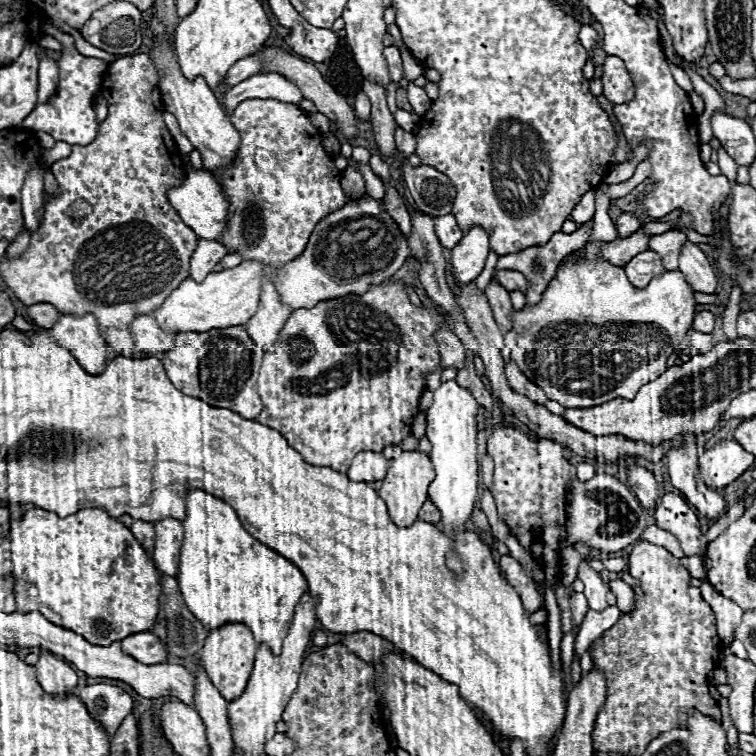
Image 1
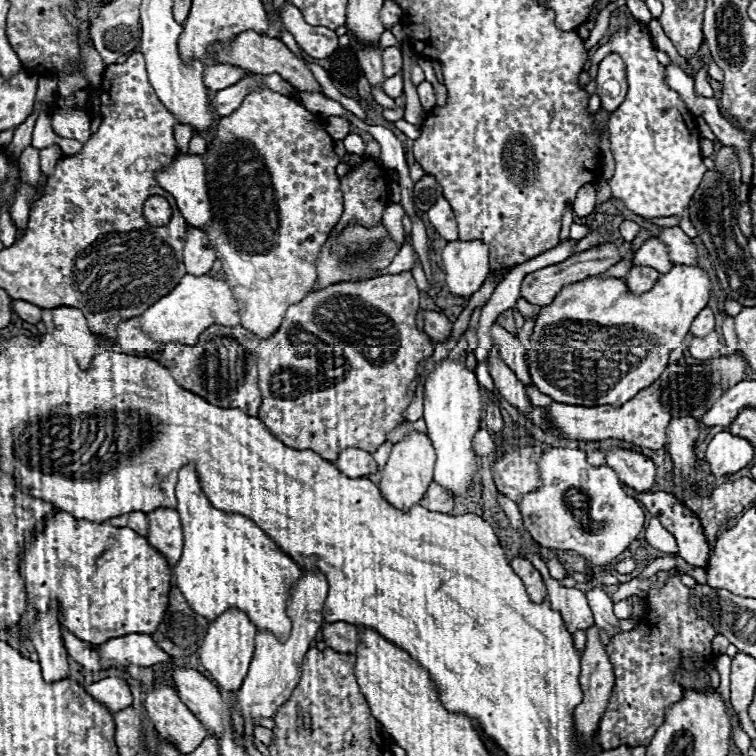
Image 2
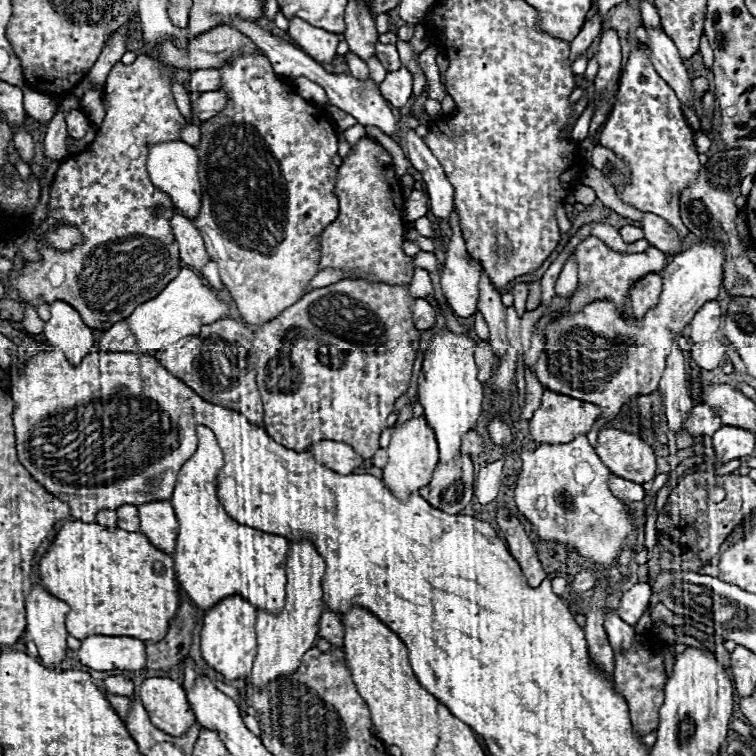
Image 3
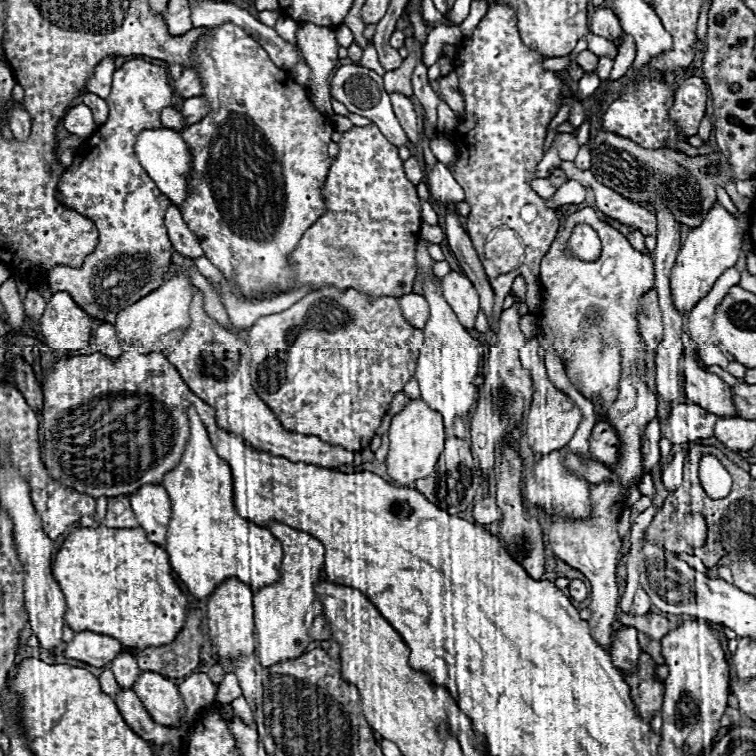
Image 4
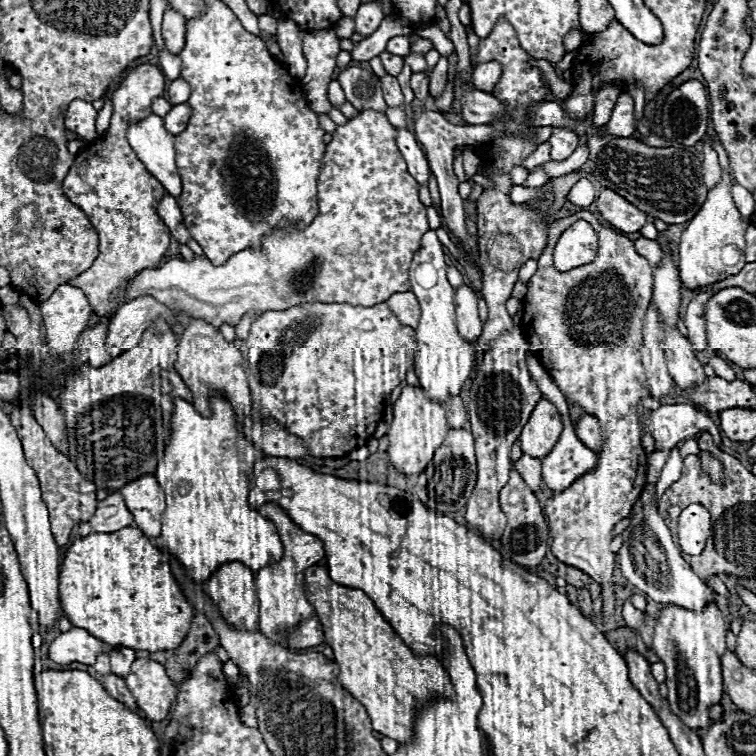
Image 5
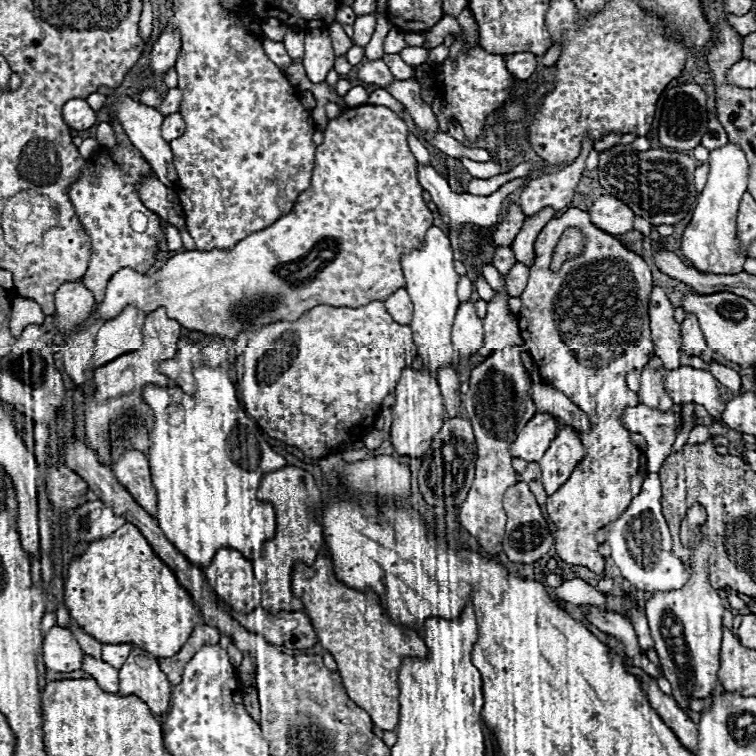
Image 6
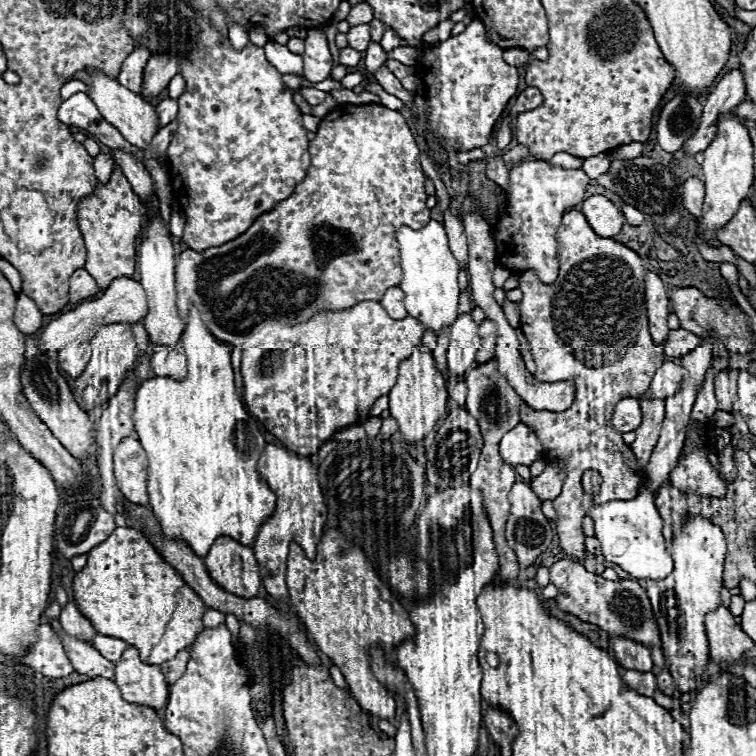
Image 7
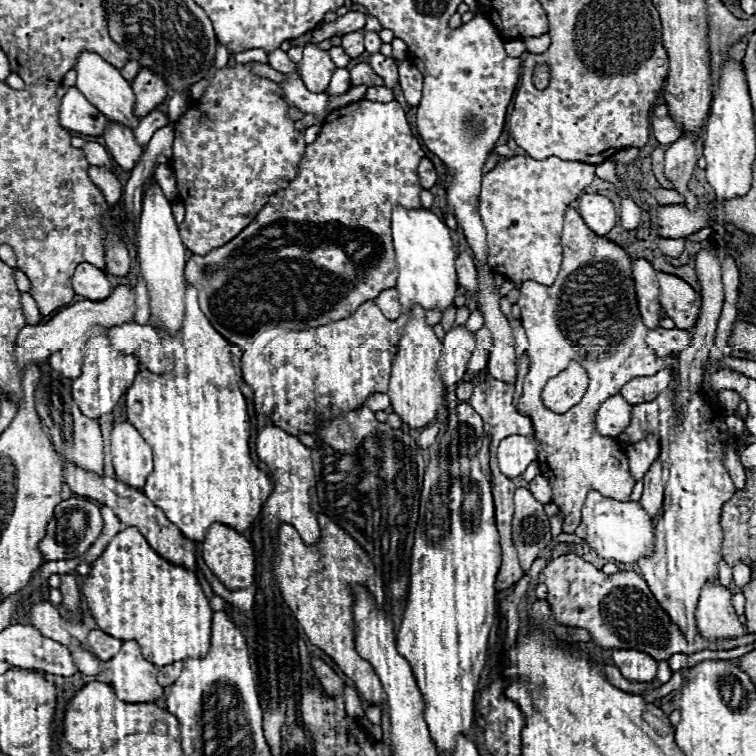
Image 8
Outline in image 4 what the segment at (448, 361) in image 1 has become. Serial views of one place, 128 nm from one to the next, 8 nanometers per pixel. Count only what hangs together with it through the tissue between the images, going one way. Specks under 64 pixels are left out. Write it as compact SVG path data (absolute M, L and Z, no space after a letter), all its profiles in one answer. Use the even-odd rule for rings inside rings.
M404 294L398 298L400 310L404 314L404 318L414 326L414 328L424 328L426 320L428 320L428 302L424 300L424 296L420 294Z

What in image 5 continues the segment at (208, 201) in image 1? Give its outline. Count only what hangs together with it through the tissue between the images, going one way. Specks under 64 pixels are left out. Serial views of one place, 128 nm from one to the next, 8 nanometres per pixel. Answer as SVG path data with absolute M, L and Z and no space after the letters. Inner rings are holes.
M150 114L138 122L132 122L126 138L148 172L166 188L168 194L178 198L182 182L174 162L174 136L166 132L162 118Z

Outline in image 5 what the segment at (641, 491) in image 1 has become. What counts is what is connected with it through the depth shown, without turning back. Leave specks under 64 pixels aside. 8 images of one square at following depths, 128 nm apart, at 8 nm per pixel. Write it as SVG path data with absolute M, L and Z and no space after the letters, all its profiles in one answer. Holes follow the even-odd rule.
M582 414L578 424L576 424L576 432L580 436L580 440L592 448L594 452L598 452L602 448L602 428L600 422L596 422L596 418L592 418L592 414Z

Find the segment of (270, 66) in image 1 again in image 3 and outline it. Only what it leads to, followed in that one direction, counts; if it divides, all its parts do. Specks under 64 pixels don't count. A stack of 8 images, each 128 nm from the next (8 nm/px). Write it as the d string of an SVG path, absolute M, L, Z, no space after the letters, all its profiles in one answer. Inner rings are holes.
M216 26L212 30L206 30L204 34L198 34L198 36L192 36L188 38L188 44L186 48L178 48L172 40L162 40L160 42L160 56L162 60L168 64L168 66L174 66L174 68L186 68L186 70L200 70L200 68L220 68L226 60L238 56L238 54L250 54L250 52L256 52L256 44L244 36L242 32L234 30L234 28L228 28L228 26Z

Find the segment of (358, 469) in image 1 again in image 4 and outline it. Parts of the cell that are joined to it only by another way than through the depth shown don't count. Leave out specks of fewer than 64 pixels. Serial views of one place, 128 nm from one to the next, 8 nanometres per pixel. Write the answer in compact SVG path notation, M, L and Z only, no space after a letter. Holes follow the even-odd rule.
M196 292L190 306L190 328L186 334L174 342L166 356L176 366L188 388L200 396L208 406L214 408L216 424L228 432L242 436L252 448L270 452L274 456L284 456L292 462L306 462L320 468L334 468L342 464L354 462L354 452L348 452L338 446L330 446L316 436L302 436L296 432L288 432L276 420L272 410L258 398L256 390L250 382L250 352L248 346L230 330L222 328L214 318L206 316L202 308L202 292ZM236 354L236 360L230 356Z

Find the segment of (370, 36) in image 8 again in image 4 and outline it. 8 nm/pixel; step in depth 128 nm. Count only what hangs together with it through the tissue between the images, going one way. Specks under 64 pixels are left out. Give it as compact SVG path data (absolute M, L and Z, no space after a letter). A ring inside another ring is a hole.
M392 92L390 100L392 100L392 106L394 106L394 114L398 116L404 132L408 134L410 142L414 144L416 156L422 158L422 138L420 138L420 132L418 132L418 120L416 120L416 112L414 112L410 98L406 98L400 92Z

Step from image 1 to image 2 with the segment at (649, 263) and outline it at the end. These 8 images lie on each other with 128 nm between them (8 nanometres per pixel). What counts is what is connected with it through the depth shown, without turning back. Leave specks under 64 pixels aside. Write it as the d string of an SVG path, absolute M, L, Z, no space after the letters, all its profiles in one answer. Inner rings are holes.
M634 266L628 276L628 288L632 294L644 294L644 292L652 290L656 278L658 278L656 270L646 268L646 266Z

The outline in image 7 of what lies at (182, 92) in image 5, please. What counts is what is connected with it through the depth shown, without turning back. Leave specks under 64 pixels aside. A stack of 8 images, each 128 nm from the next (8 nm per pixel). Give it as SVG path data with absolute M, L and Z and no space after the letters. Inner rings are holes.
M166 98L164 102L160 102L156 106L156 114L158 114L158 128L166 126L168 122L172 122L178 114L178 102L172 98Z

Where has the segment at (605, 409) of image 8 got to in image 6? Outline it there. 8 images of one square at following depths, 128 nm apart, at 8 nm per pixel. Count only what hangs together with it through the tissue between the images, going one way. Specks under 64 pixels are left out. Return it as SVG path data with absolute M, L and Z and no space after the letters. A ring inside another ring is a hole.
M638 404L638 406L624 408L622 422L624 426L628 426L628 430L638 432L646 438L648 470L658 472L666 456L672 452L672 444L678 434L678 428L676 428L678 416L672 412L660 412L644 404Z

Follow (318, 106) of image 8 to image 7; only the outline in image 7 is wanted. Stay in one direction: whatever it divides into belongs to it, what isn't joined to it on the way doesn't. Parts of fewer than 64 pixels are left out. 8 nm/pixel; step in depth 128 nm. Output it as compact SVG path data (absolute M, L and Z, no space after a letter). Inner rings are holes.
M298 88L296 92L300 92L300 94L304 96L304 100L306 100L310 106L318 106L318 104L326 98L326 92L316 90L316 88Z

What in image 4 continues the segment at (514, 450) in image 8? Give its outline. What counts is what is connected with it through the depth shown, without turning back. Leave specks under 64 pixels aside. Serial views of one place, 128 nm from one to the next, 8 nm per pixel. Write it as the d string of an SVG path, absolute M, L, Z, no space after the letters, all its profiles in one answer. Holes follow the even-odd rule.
M536 338L528 340L526 346L520 348L520 360L522 360L522 366L530 370L532 374L532 380L534 380L534 402L530 406L530 412L528 412L528 422L526 422L526 440L528 440L528 446L538 454L538 456L544 456L544 454L550 454L552 450L560 450L564 448L572 434L576 432L580 420L582 420L582 412L576 404L572 404L572 400L562 394L560 390L556 390L552 386L552 382L548 380L546 376L546 368L538 356L538 342Z

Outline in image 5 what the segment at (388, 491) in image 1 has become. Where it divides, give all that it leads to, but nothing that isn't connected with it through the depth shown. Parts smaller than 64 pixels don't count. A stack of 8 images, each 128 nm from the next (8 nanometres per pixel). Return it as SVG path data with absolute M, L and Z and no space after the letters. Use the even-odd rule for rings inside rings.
M404 384L400 398L394 404L394 420L390 422L390 428L388 428L390 462L402 474L408 474L408 476L420 474L428 466L428 462L432 462L434 450L442 444L446 430L448 430L448 424L446 424L446 414L442 406L436 400L428 398L424 388Z

